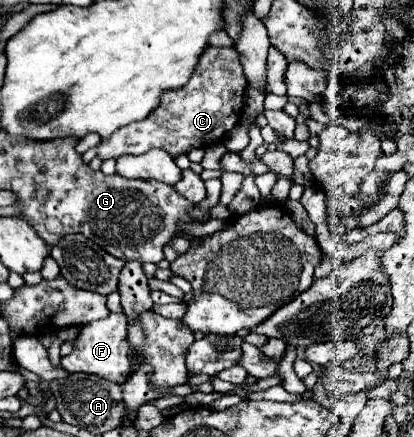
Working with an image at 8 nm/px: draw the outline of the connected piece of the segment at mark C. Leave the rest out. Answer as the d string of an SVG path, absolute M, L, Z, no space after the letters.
M207 46L199 60L197 72L191 76L187 86L165 92L159 108L155 108L155 112L151 112L145 120L119 128L107 142L101 140L97 154L105 160L119 158L121 154L145 154L151 148L161 148L171 156L177 156L211 142L219 142L239 122L245 102L245 88L247 80L239 64L239 52L235 48Z

